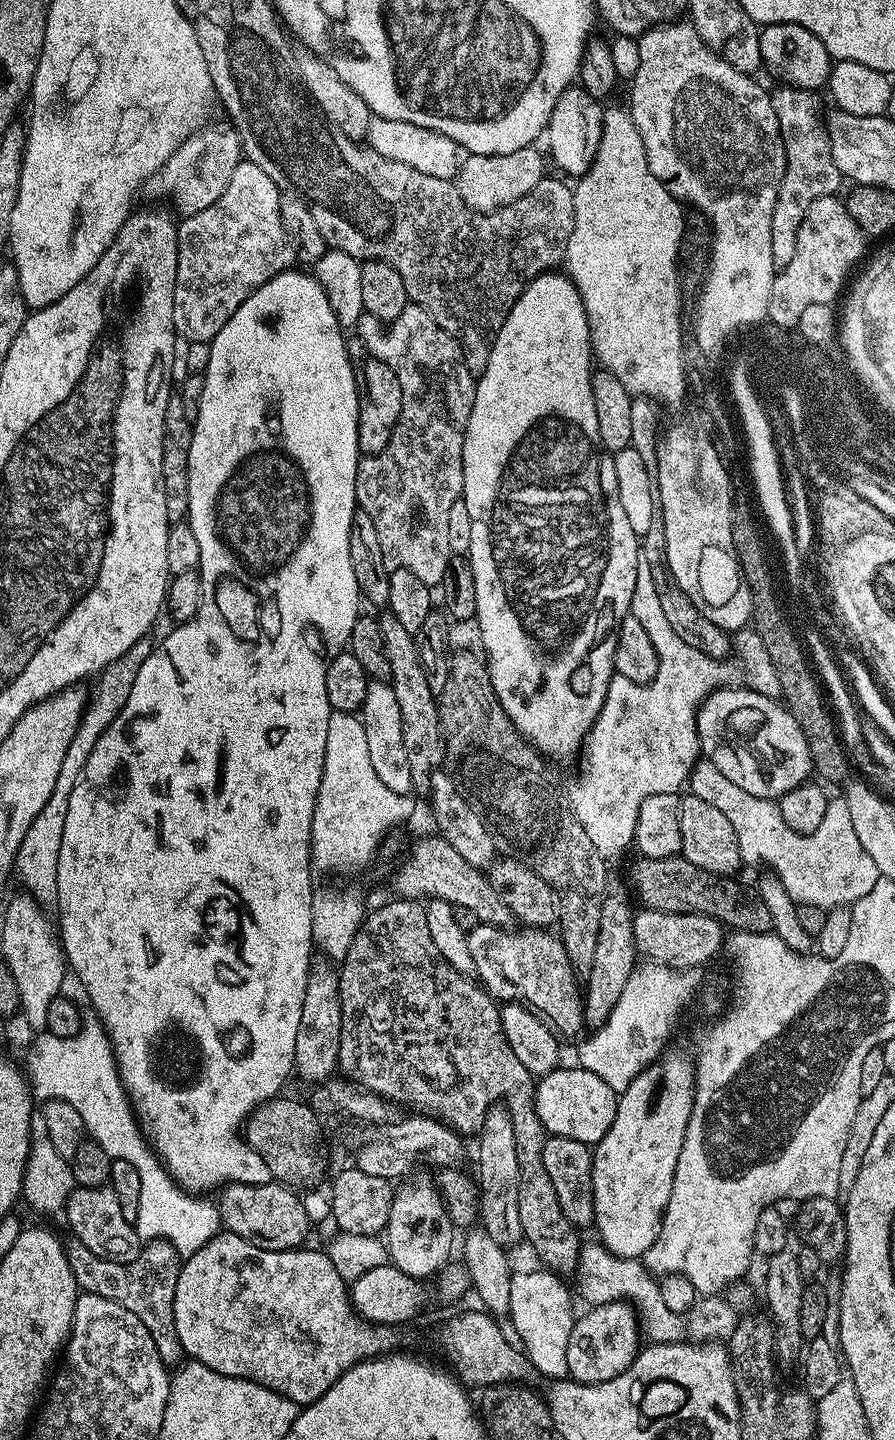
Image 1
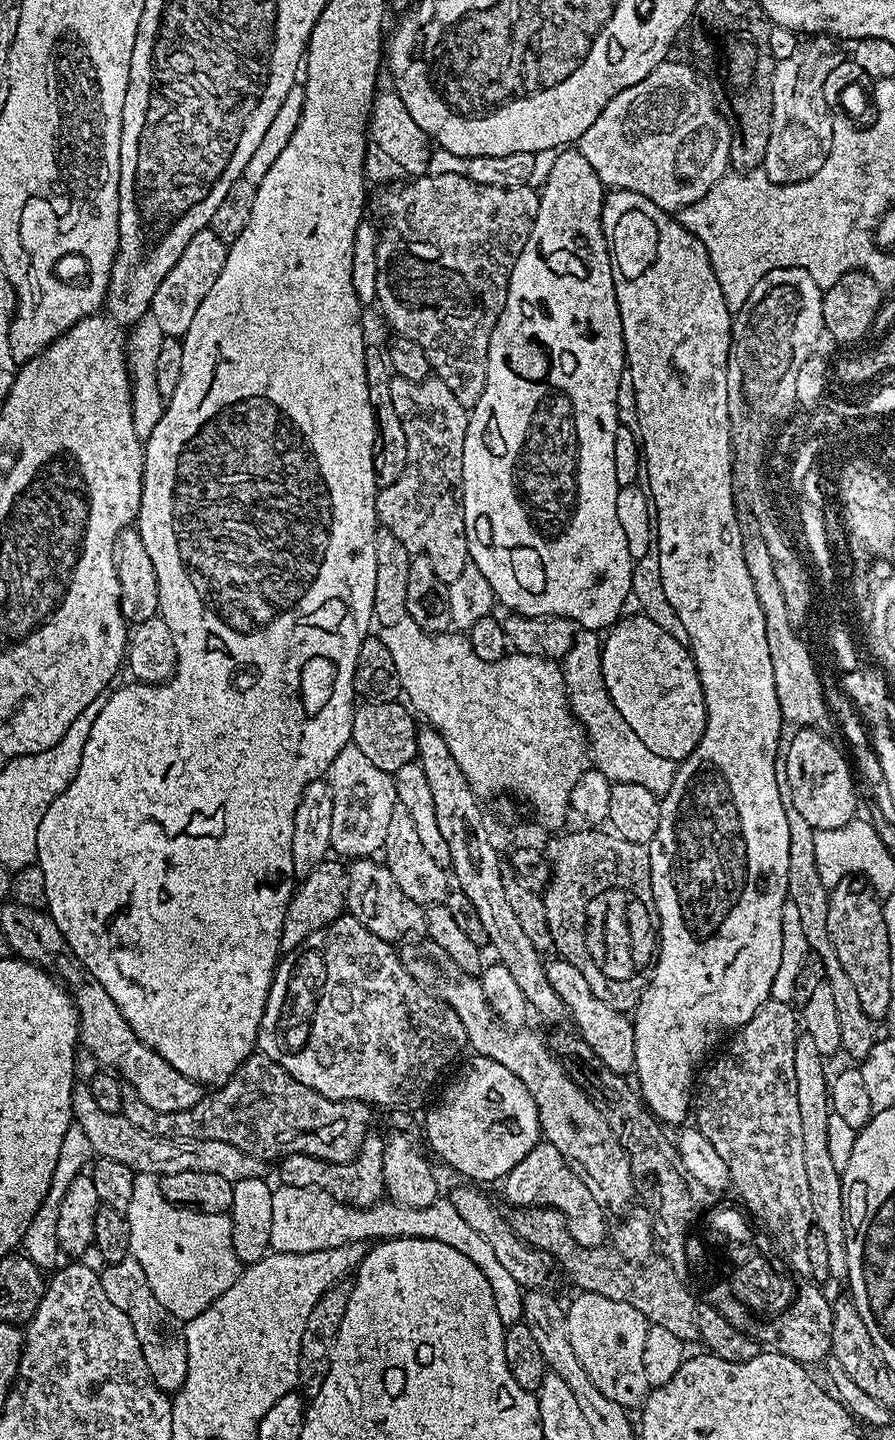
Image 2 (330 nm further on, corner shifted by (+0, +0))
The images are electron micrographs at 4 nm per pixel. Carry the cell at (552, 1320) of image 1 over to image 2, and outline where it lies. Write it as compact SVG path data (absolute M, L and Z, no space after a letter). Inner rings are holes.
M280 1186L273 1191L273 1221L270 1231L270 1248L274 1252L317 1252L330 1250L343 1244L362 1240L379 1242L400 1240L403 1236L426 1238L446 1242L446 1246L460 1248L458 1254L468 1252L466 1258L486 1274L490 1290L494 1294L494 1306L498 1306L498 1318L507 1326L518 1324L524 1318L524 1292L513 1275L498 1262L489 1242L476 1234L448 1198L437 1198L425 1208L403 1208L401 1204L381 1202L368 1208L351 1208L349 1204L330 1198L330 1194L317 1188Z

